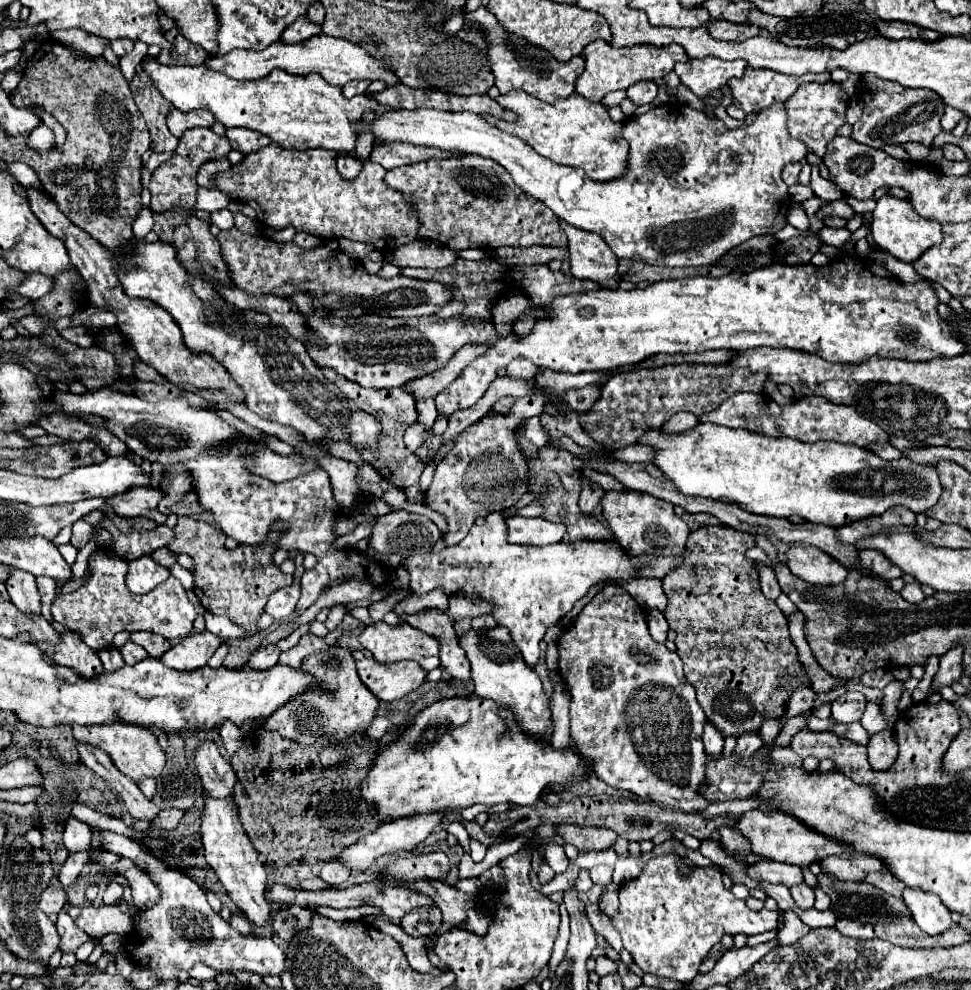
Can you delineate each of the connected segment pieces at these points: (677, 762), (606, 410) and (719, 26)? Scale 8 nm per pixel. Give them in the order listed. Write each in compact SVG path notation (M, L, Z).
M606 584L584 608L582 612L576 616L576 620L564 630L564 634L558 640L558 652L560 652L560 662L558 662L558 674L564 680L566 690L572 696L572 704L570 704L570 736L580 752L580 756L584 760L588 760L592 764L592 772L604 780L608 786L618 788L618 790L628 790L634 792L636 796L644 798L646 802L656 802L660 806L666 808L674 808L674 810L684 810L684 812L702 812L710 802L706 798L702 798L698 794L698 786L704 782L704 762L706 762L706 754L704 754L704 746L702 746L702 730L704 730L704 722L706 716L696 700L696 692L692 688L692 684L686 682L684 672L682 672L682 660L678 658L676 652L668 650L664 644L652 640L648 628L646 628L646 618L644 618L644 610L642 606L620 586L612 586Z
M679 364L660 368L640 368L634 372L622 372L608 380L600 392L600 400L592 406L588 414L580 414L582 428L590 438L596 438L600 446L608 450L618 450L622 446L634 444L640 434L650 430L660 430L664 422L676 412L692 412L702 416L718 408L728 396L736 392L764 392L768 372L750 372L748 368L726 368L720 364Z
M717 20L710 24L710 32L714 38L720 38L723 41L742 42L742 40L759 35L760 28L748 23L735 24L734 22Z

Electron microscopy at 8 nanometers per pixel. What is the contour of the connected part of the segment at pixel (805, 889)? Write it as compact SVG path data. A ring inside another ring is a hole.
M798 884L798 886L792 886L792 898L796 900L796 906L798 908L812 908L814 906L814 890L806 884Z

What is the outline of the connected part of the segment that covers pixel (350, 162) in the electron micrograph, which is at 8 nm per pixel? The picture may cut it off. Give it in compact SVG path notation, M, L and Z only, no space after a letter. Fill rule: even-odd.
M338 156L338 172L342 174L342 178L352 180L356 178L356 174L362 170L362 162L358 162L356 158L350 156Z

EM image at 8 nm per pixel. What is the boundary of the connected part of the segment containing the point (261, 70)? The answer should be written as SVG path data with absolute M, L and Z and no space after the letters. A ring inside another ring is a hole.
M316 34L304 42L298 44L286 44L286 42L276 42L272 46L268 46L262 52L256 50L236 50L236 52L228 52L228 56L212 56L206 58L204 62L208 68L218 70L234 80L260 80L264 76L268 76L272 70L280 68L284 72L290 74L320 74L328 84L334 86L344 86L350 80L384 80L386 84L398 84L398 78L394 72L390 72L388 68L384 68L376 58L368 56L360 46L342 40L342 38L332 38L326 34Z

